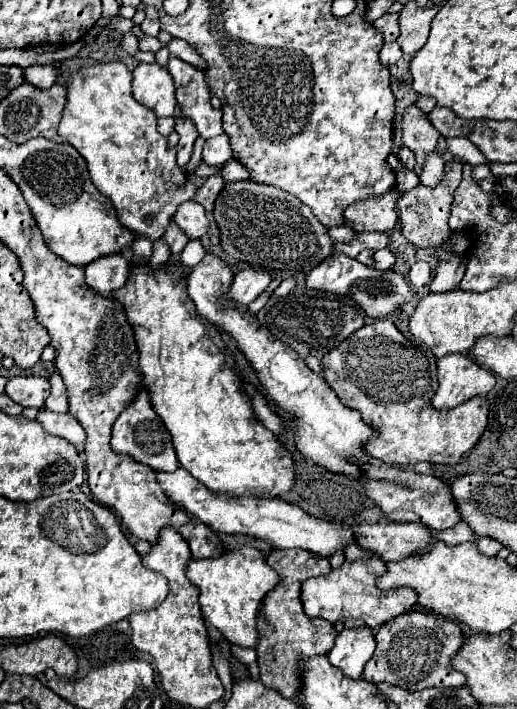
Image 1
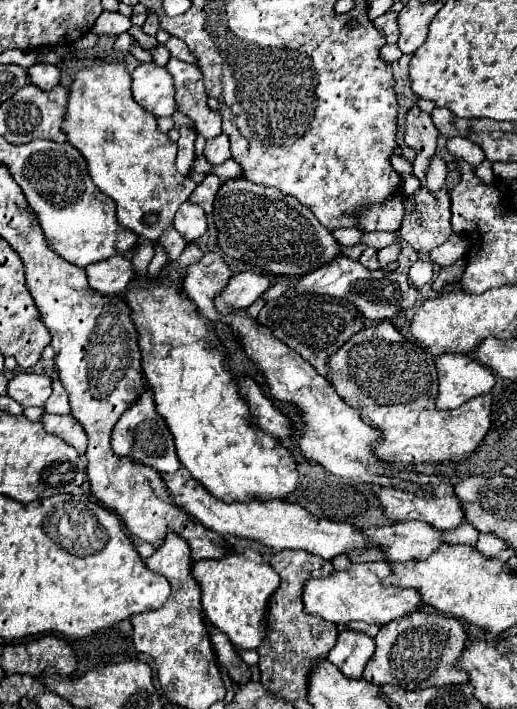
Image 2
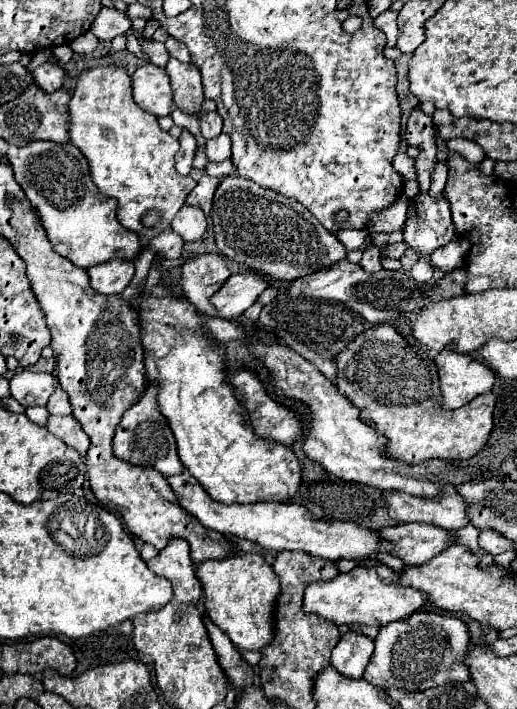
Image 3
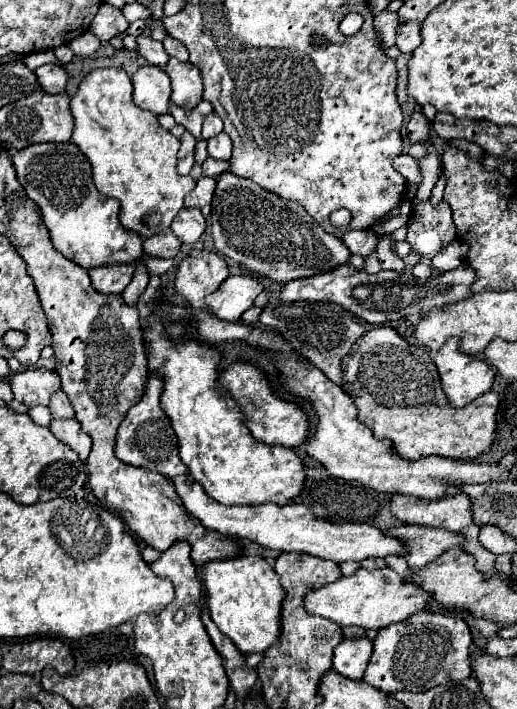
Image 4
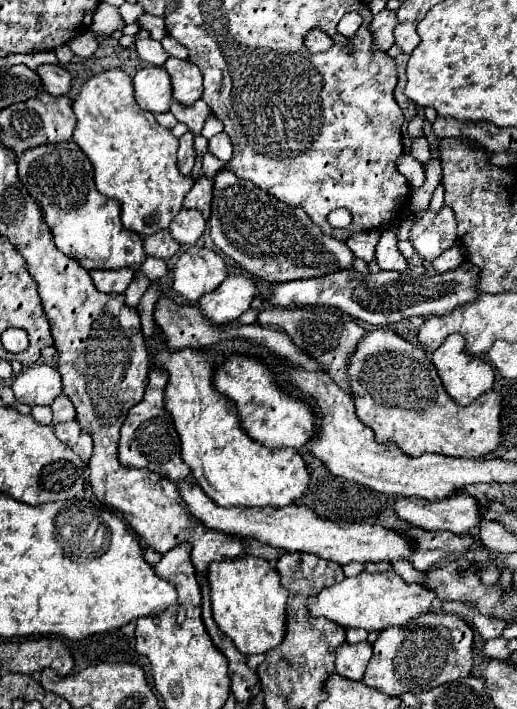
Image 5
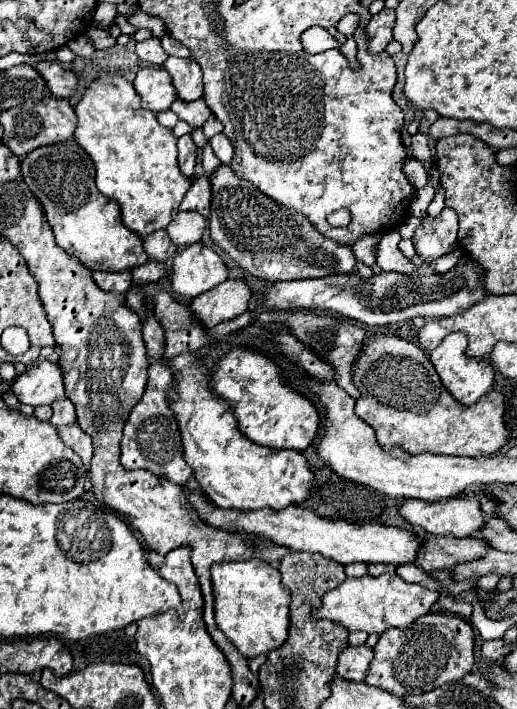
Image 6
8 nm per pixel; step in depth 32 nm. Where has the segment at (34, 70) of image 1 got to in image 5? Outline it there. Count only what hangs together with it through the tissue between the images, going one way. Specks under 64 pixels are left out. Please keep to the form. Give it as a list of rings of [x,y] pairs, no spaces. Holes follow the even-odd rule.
[[[42,64],[36,68],[36,72],[42,76],[46,92],[50,92],[52,96],[68,96],[74,78],[66,68],[62,68],[60,64]]]

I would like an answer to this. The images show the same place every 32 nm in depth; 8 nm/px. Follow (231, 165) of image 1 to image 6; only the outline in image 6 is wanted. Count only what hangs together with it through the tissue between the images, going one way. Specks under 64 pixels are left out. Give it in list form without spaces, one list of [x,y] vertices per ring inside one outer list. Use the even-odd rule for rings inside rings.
[[[209,142],[205,145],[201,152],[201,163],[204,171],[204,175],[209,177],[216,168],[221,165],[221,162],[216,158]]]

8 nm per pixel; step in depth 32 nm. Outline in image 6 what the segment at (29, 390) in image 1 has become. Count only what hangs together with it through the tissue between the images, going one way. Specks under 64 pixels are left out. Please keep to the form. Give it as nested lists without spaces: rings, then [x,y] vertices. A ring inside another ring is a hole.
[[[44,360],[38,366],[34,364],[30,370],[26,370],[14,380],[12,390],[22,404],[30,406],[42,406],[66,400],[64,372],[60,362]]]

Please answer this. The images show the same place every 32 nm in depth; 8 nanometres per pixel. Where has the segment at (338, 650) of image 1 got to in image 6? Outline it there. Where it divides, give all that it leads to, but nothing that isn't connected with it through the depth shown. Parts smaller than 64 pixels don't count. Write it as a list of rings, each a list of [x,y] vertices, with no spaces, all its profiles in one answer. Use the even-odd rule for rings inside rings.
[[[348,646],[346,652],[342,652],[338,660],[338,676],[352,682],[364,682],[366,672],[370,668],[370,662],[374,658],[374,652],[368,646]]]

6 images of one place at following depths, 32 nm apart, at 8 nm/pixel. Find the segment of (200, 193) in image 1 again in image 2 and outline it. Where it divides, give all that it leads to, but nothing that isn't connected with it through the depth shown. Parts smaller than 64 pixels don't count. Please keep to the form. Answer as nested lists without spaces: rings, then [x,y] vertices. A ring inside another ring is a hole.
[[[206,174],[204,180],[196,186],[196,190],[192,192],[192,196],[188,198],[188,202],[202,206],[204,212],[210,214],[210,212],[212,212],[212,202],[214,202],[214,196],[216,196],[220,184],[222,184],[222,180],[220,180],[218,176],[210,176],[210,174]]]

